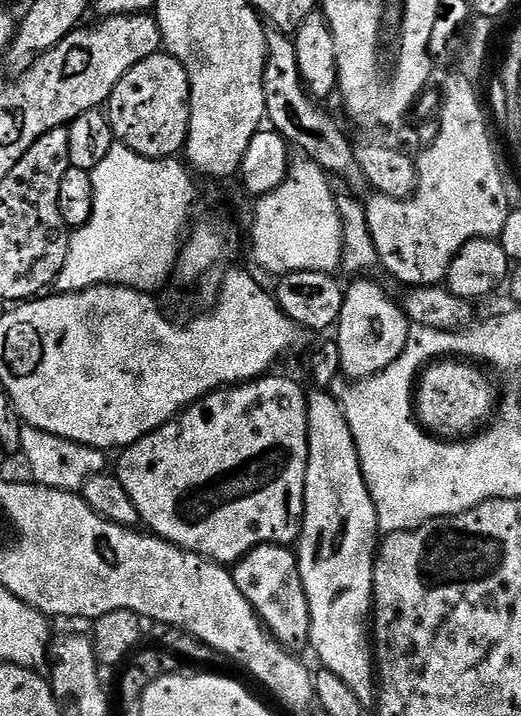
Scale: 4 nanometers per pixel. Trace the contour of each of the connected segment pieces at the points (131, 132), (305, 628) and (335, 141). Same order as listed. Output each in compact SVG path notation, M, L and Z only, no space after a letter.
M167 54L138 62L138 66L114 86L106 115L113 137L146 158L167 160L183 153L190 126L190 82L182 62Z
M259 544L236 561L231 569L234 582L246 602L254 606L264 627L274 640L289 650L307 649L310 644L310 602L300 577L300 561L291 547L282 544Z
M275 30L267 33L266 66L262 78L262 94L266 98L266 120L275 131L279 132L293 149L301 148L303 155L312 160L329 177L341 176L354 191L365 191L366 181L358 166L357 145L348 141L340 124L328 112L323 112L321 105L310 95L298 66L297 41L287 32Z

